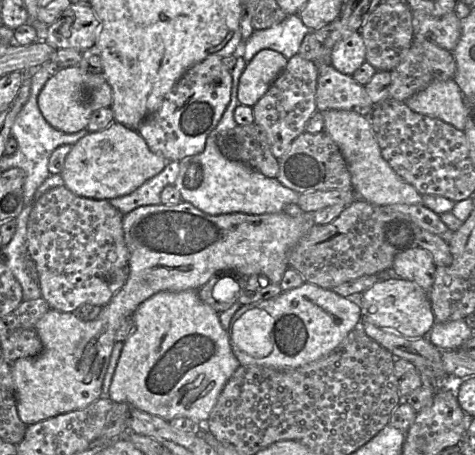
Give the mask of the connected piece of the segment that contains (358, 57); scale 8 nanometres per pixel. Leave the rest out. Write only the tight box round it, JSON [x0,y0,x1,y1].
[331,31,366,75]

